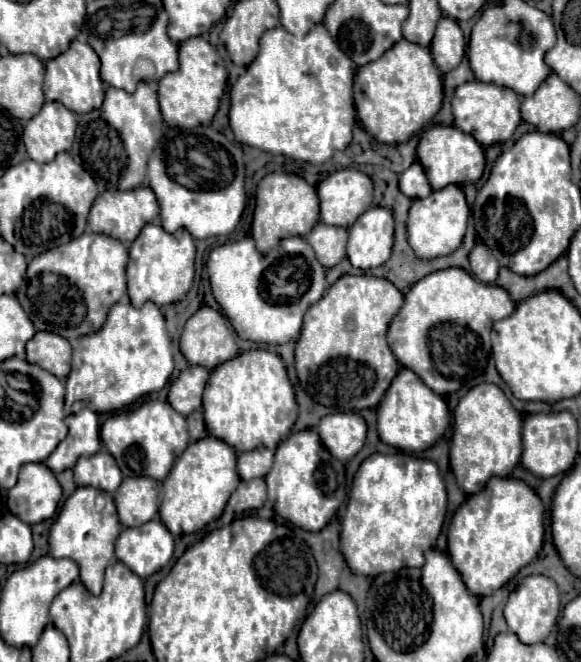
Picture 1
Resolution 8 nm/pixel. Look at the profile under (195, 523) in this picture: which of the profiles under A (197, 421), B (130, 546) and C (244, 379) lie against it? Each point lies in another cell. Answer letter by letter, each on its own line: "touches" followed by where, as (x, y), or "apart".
A: touches (198, 439)
B: touches (165, 525)
C: touches (223, 441)

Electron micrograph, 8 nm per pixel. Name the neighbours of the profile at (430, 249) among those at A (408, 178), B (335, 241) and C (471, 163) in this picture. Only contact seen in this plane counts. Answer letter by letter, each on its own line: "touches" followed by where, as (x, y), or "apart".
A: touches (423, 197)
B: apart
C: touches (446, 185)

